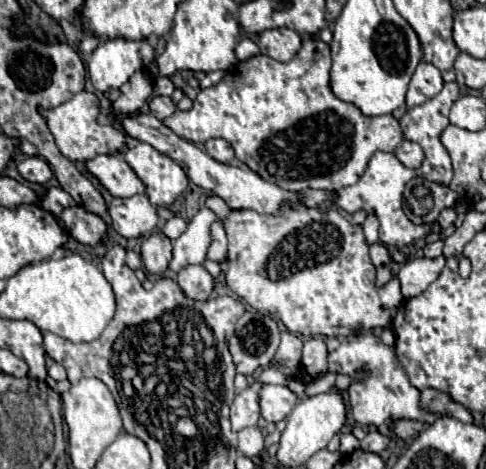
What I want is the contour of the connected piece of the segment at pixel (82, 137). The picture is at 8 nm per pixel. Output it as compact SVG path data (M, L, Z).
M77 92L69 102L53 108L47 112L47 126L55 138L55 144L59 152L69 160L91 160L97 154L115 154L119 148L125 146L125 134L113 126L101 126L97 124L99 114L99 100L95 94L89 92Z

